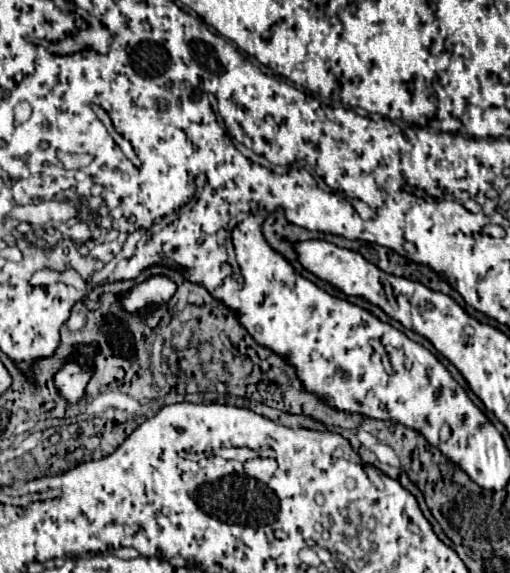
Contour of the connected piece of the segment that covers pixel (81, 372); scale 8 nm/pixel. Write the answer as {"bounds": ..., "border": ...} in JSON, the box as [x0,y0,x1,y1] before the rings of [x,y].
{"bounds":[54,347,94,403],"border":[[[82,347],[78,355],[74,355],[74,361],[66,363],[64,369],[54,377],[54,385],[62,393],[62,397],[70,403],[78,401],[84,395],[84,387],[90,379],[90,367],[86,365],[86,359],[94,355],[92,347]]]}

